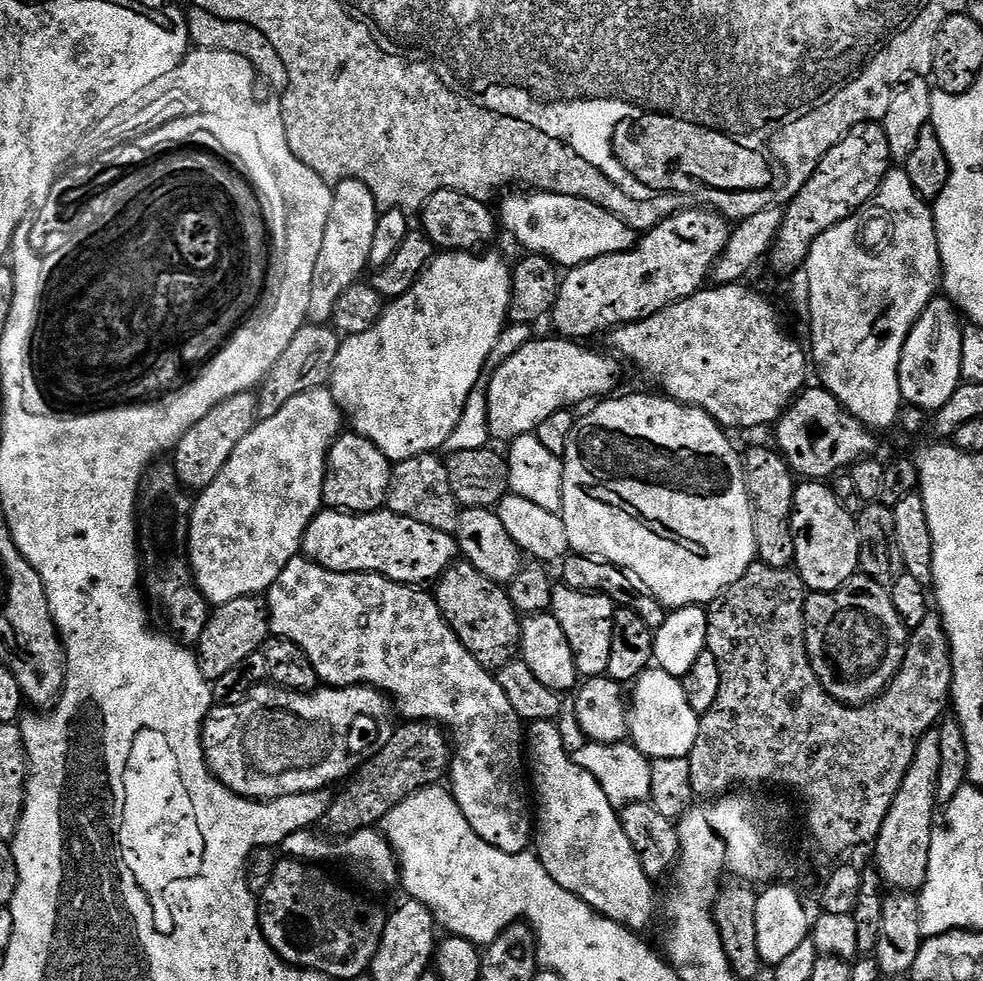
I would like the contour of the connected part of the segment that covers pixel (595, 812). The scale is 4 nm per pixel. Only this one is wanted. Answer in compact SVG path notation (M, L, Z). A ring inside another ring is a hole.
M534 720L526 728L526 760L530 765L530 780L534 792L544 801L538 804L538 827L534 832L534 852L540 857L542 866L570 894L582 898L594 911L602 913L606 918L623 924L633 932L643 933L643 928L652 924L656 916L656 892L654 882L642 870L642 862L638 862L638 854L634 854L634 846L630 846L630 838L620 825L617 809L612 807L610 798L598 786L598 782L582 766L572 761L569 749L564 749L564 736L556 729L551 720Z

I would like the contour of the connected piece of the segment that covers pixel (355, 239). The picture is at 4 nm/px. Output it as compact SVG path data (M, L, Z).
M360 180L342 181L334 188L332 193L332 205L330 206L330 218L326 218L326 234L322 234L322 250L318 250L318 262L314 262L314 282L310 282L310 310L308 311L308 320L313 324L328 324L334 314L334 306L338 306L338 298L350 290L350 286L361 283L364 271L370 268L370 250L374 243L374 226L378 226L378 218L381 212L375 206L375 198L370 192L369 186L366 186Z

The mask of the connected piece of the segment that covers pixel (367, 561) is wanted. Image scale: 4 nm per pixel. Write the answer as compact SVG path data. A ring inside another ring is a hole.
M322 510L304 531L302 552L311 563L322 566L326 570L372 572L376 576L385 576L387 580L399 584L428 586L439 580L446 569L457 563L460 547L456 545L456 537L453 533L434 530L434 526L414 522L414 518L399 516L387 510L358 513Z

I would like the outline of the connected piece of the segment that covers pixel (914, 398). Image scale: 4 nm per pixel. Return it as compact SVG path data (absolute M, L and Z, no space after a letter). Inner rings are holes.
M937 298L929 302L919 322L910 330L900 359L900 394L907 403L927 410L939 410L950 402L954 390L962 382L964 327L961 313L951 300Z

